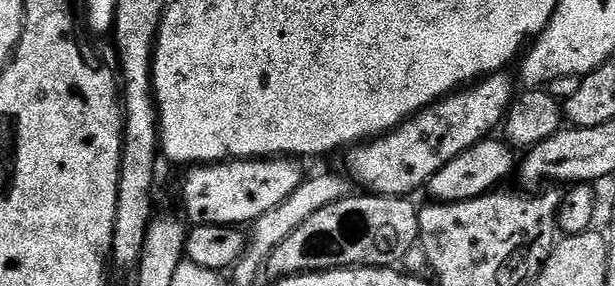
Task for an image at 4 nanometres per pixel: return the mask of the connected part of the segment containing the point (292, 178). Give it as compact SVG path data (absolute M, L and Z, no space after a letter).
M270 157L267 159L227 159L224 163L206 163L193 165L188 168L185 175L185 184L181 187L181 199L185 202L184 218L190 219L190 224L220 223L222 225L252 224L275 205L281 203L291 195L301 184L303 172L296 158Z

